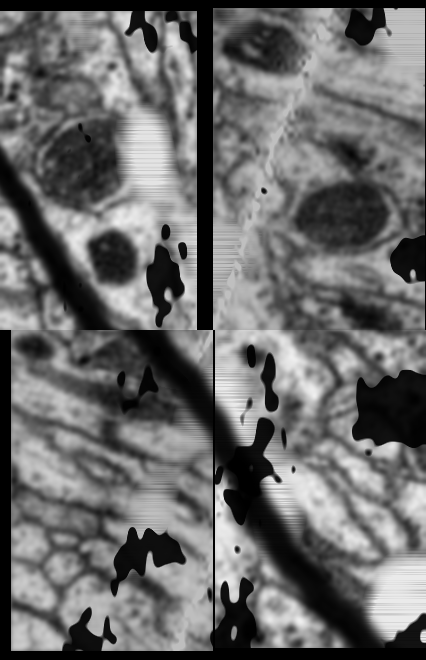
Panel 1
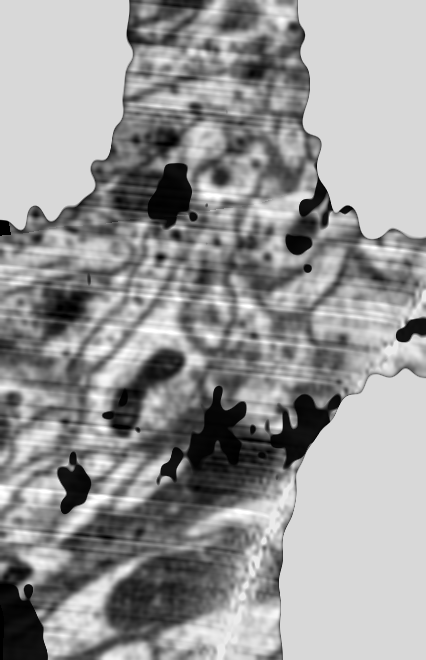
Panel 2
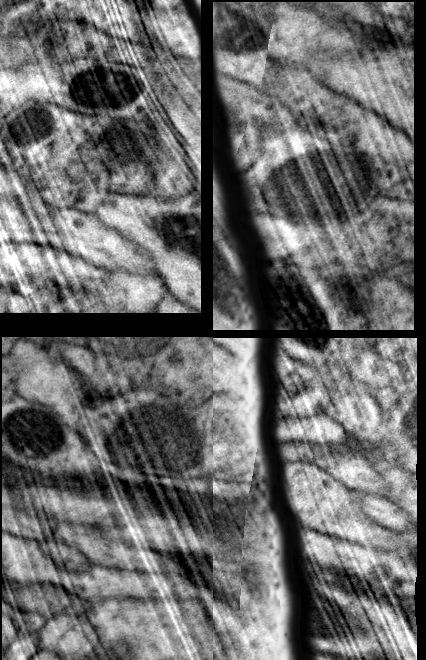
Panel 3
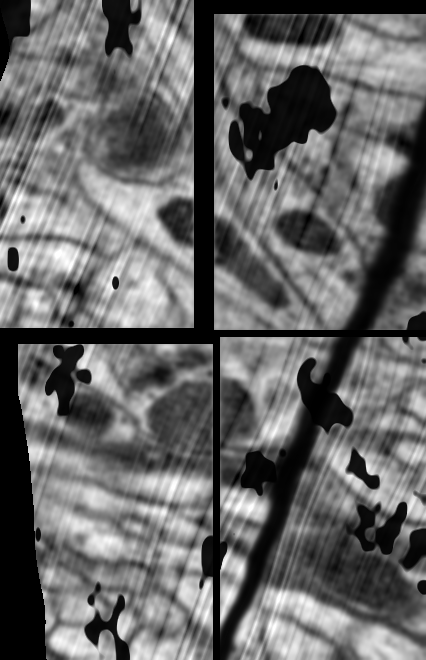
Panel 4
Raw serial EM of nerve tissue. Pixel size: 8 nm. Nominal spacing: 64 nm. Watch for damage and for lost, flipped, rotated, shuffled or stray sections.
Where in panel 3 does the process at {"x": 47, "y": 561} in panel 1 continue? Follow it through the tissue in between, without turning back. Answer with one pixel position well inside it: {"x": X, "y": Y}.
{"x": 13, "y": 659}

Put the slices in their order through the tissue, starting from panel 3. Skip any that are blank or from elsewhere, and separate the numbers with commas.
3, 4, 1, 2

